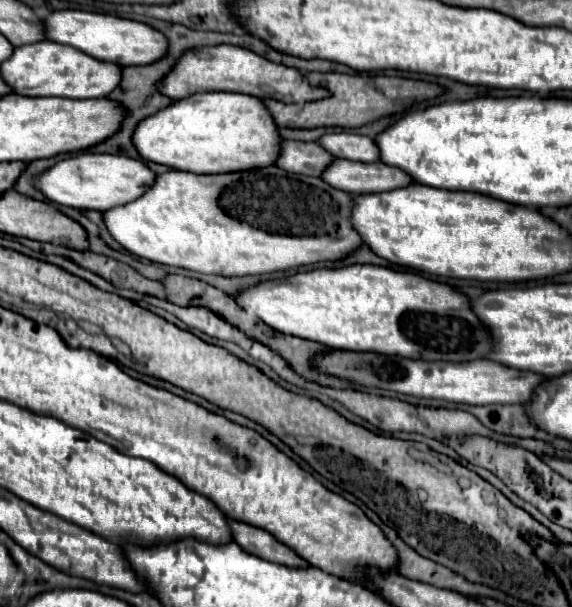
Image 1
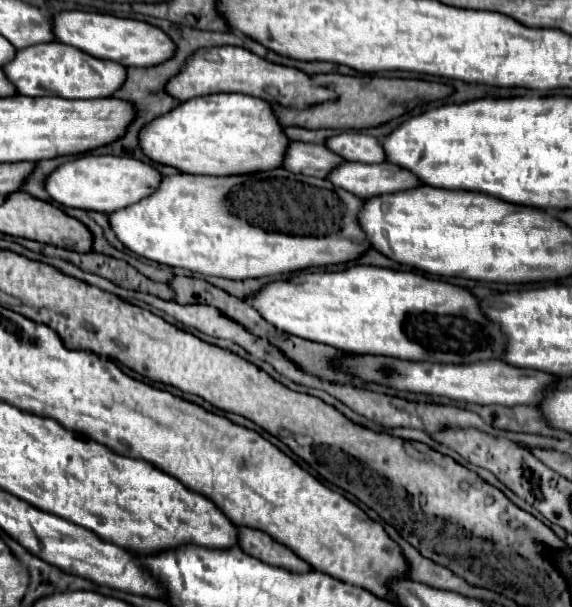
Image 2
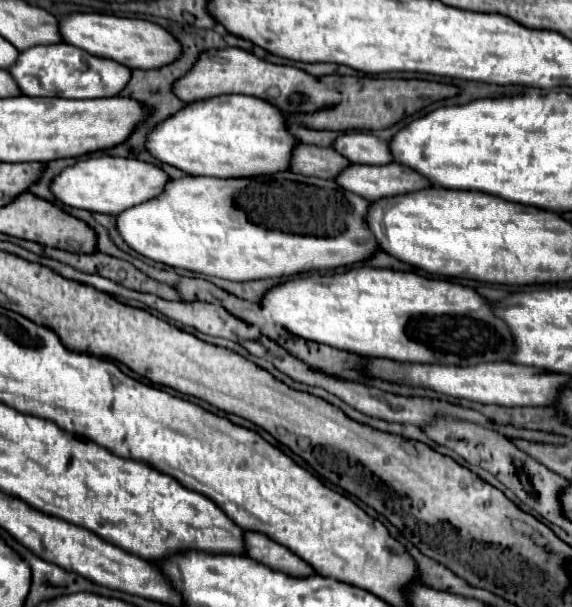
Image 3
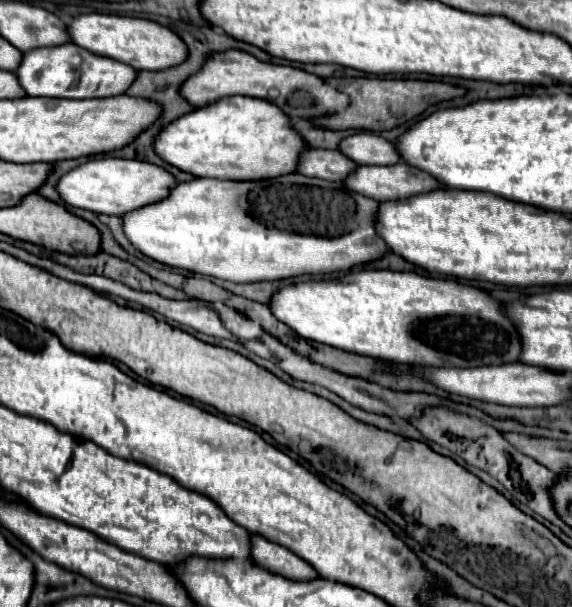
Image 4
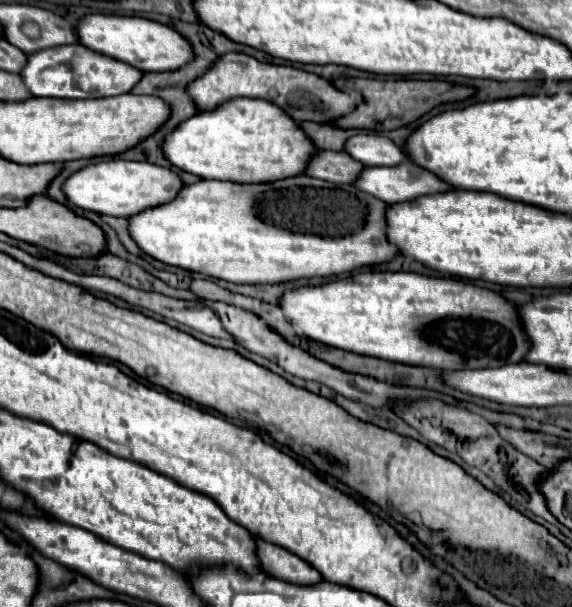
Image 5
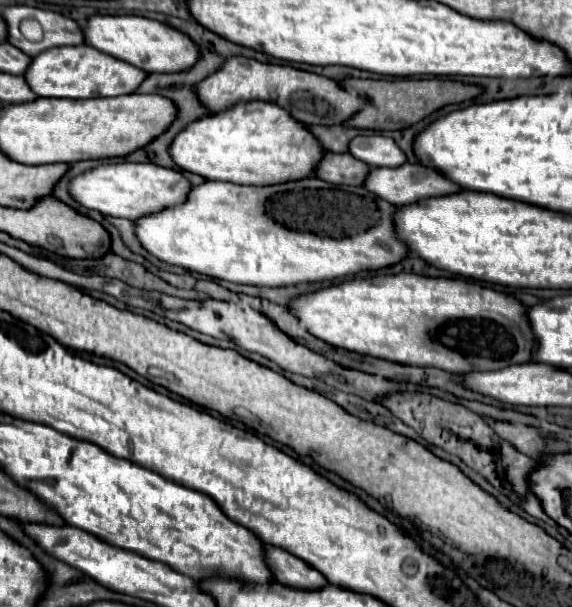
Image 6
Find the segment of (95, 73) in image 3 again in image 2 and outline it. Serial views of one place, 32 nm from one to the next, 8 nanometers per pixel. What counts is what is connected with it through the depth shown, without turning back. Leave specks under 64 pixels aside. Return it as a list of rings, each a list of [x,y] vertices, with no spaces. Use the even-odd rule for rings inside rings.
[[[62,42],[36,44],[24,50],[18,50],[16,58],[4,68],[6,76],[18,88],[18,94],[24,96],[60,96],[60,98],[106,98],[112,96],[126,78],[126,68],[92,58],[74,46]]]

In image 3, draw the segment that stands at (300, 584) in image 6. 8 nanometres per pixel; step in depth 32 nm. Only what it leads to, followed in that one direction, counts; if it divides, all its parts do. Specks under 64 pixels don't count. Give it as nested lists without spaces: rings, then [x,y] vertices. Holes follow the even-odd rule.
[[[246,532],[248,556],[272,570],[280,570],[290,576],[312,576],[314,568],[290,552],[286,546],[272,542],[268,536],[258,532]]]

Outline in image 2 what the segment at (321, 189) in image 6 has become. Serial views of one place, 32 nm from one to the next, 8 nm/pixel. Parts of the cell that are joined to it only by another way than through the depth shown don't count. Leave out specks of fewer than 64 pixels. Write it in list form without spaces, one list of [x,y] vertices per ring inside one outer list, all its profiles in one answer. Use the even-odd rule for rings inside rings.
[[[284,168],[250,176],[176,174],[164,176],[160,188],[148,198],[112,212],[110,226],[124,246],[148,260],[204,276],[246,280],[358,260],[372,248],[370,238],[358,224],[362,204],[362,198],[334,186],[330,180],[292,174]]]

